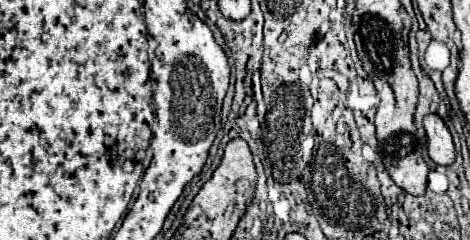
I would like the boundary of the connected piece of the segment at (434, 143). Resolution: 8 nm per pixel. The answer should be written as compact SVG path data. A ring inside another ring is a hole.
M438 115L424 117L424 129L428 137L428 155L436 165L452 165L454 163L454 141Z

